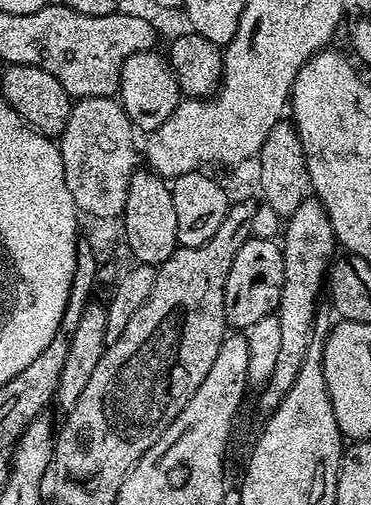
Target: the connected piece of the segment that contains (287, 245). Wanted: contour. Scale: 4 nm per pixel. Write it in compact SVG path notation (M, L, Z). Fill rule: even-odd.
M307 197L295 209L295 213L284 220L280 245L283 253L283 289L275 312L280 324L280 350L270 379L259 391L262 412L265 413L274 411L279 401L287 397L287 389L291 389L295 376L299 374L309 339L313 335L313 318L319 310L317 298L320 295L322 298L329 269L335 258L333 250L338 250L339 247L331 229L331 221L318 199Z

